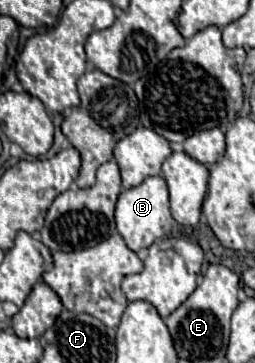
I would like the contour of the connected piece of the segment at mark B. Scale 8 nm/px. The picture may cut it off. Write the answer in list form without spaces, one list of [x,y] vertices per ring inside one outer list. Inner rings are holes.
[[[147,177],[141,185],[121,191],[115,207],[115,223],[117,231],[121,233],[131,251],[139,251],[141,247],[149,247],[157,239],[163,239],[173,227],[173,217],[169,211],[169,193],[163,177]]]

